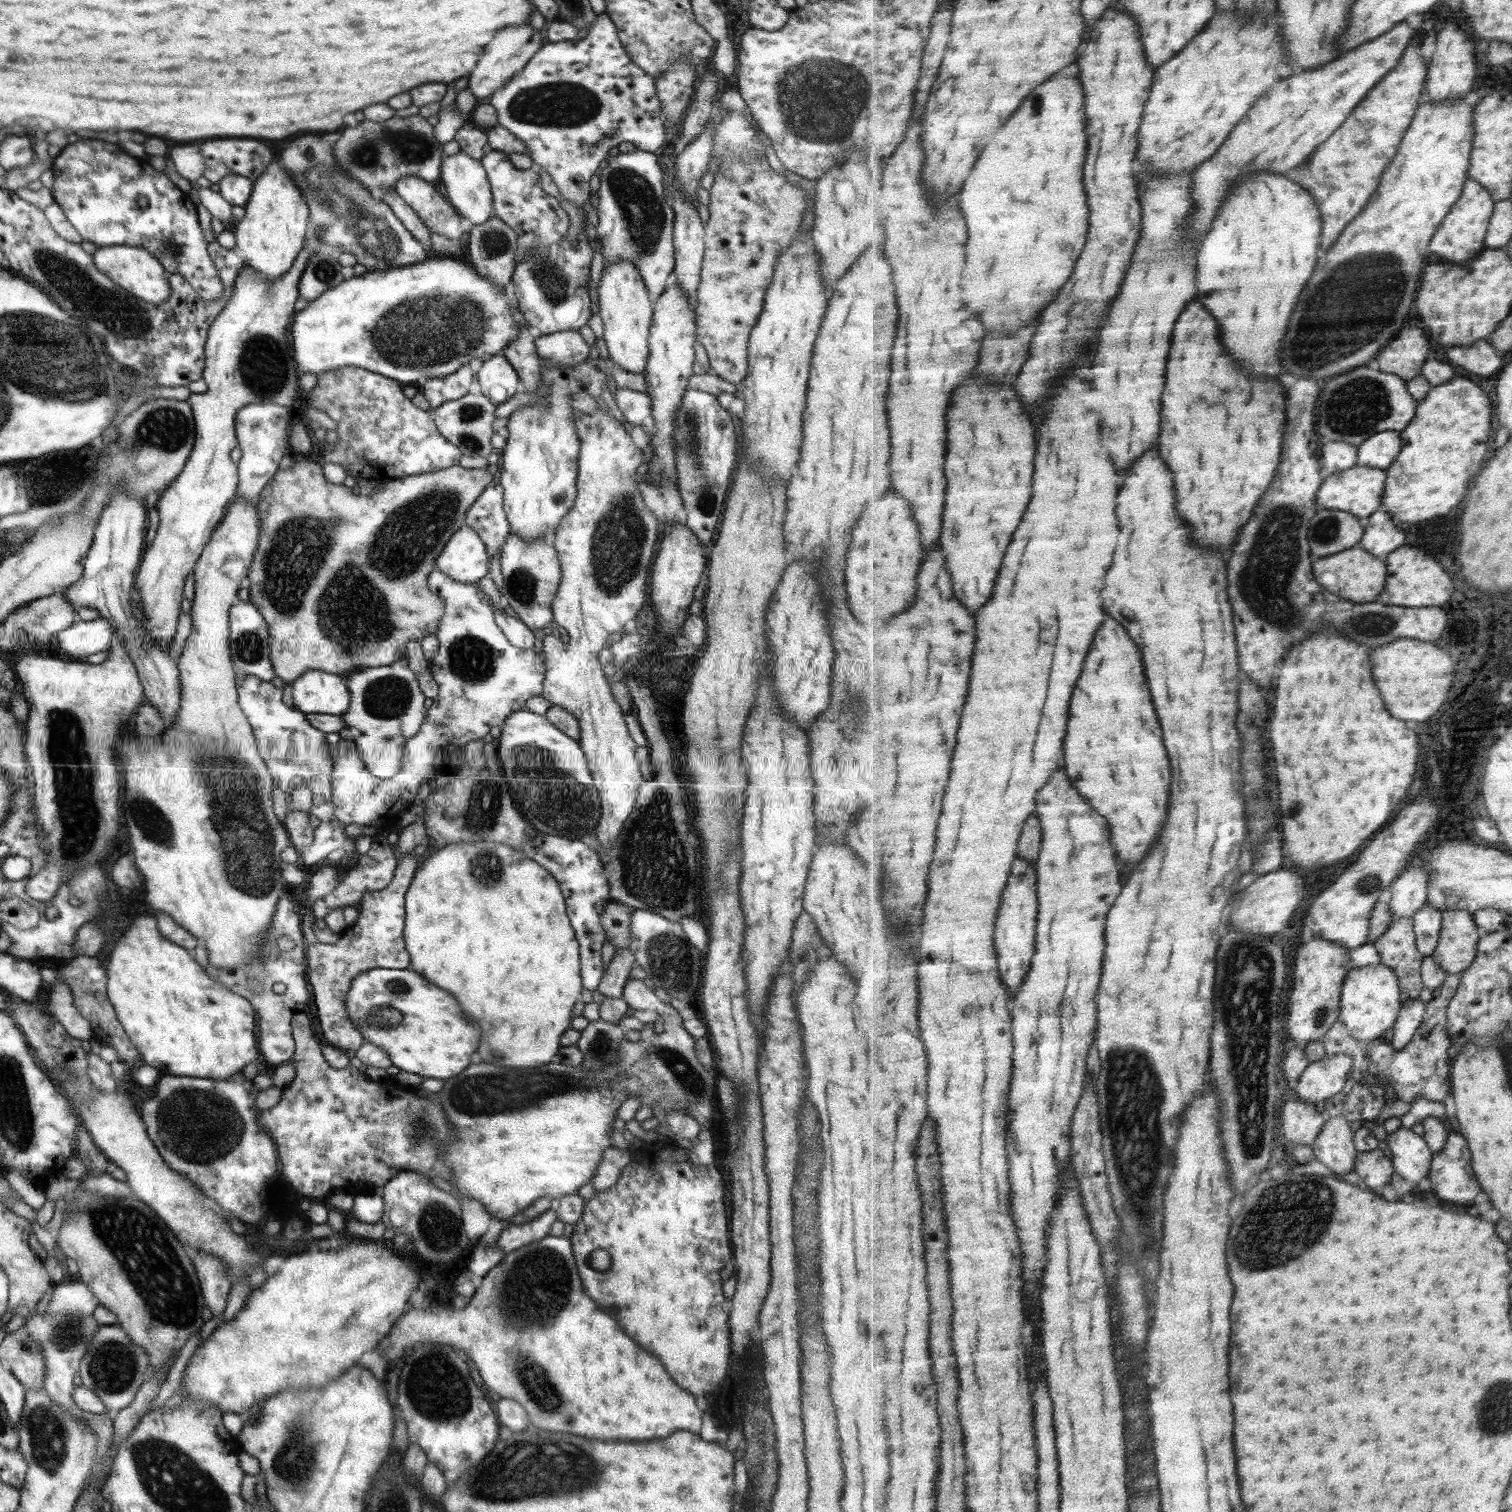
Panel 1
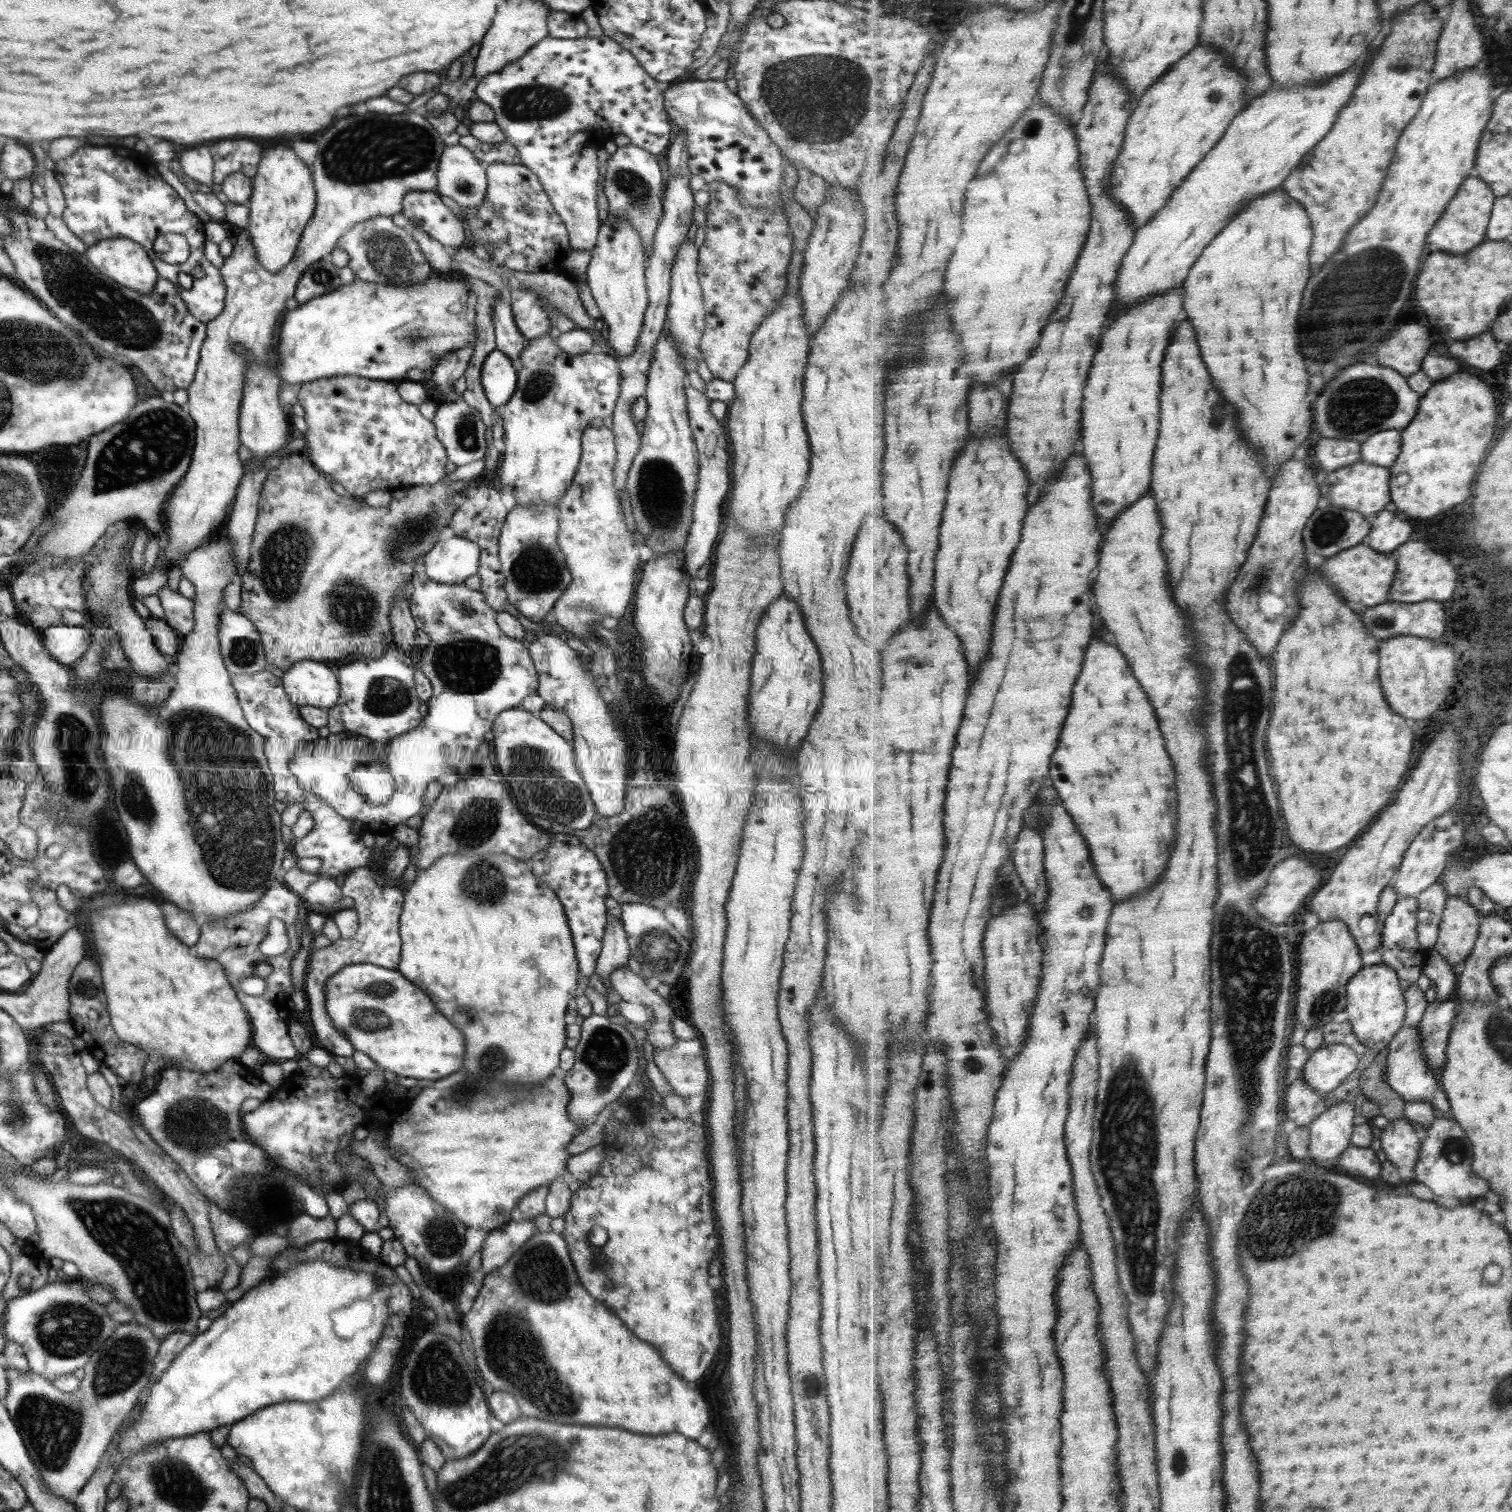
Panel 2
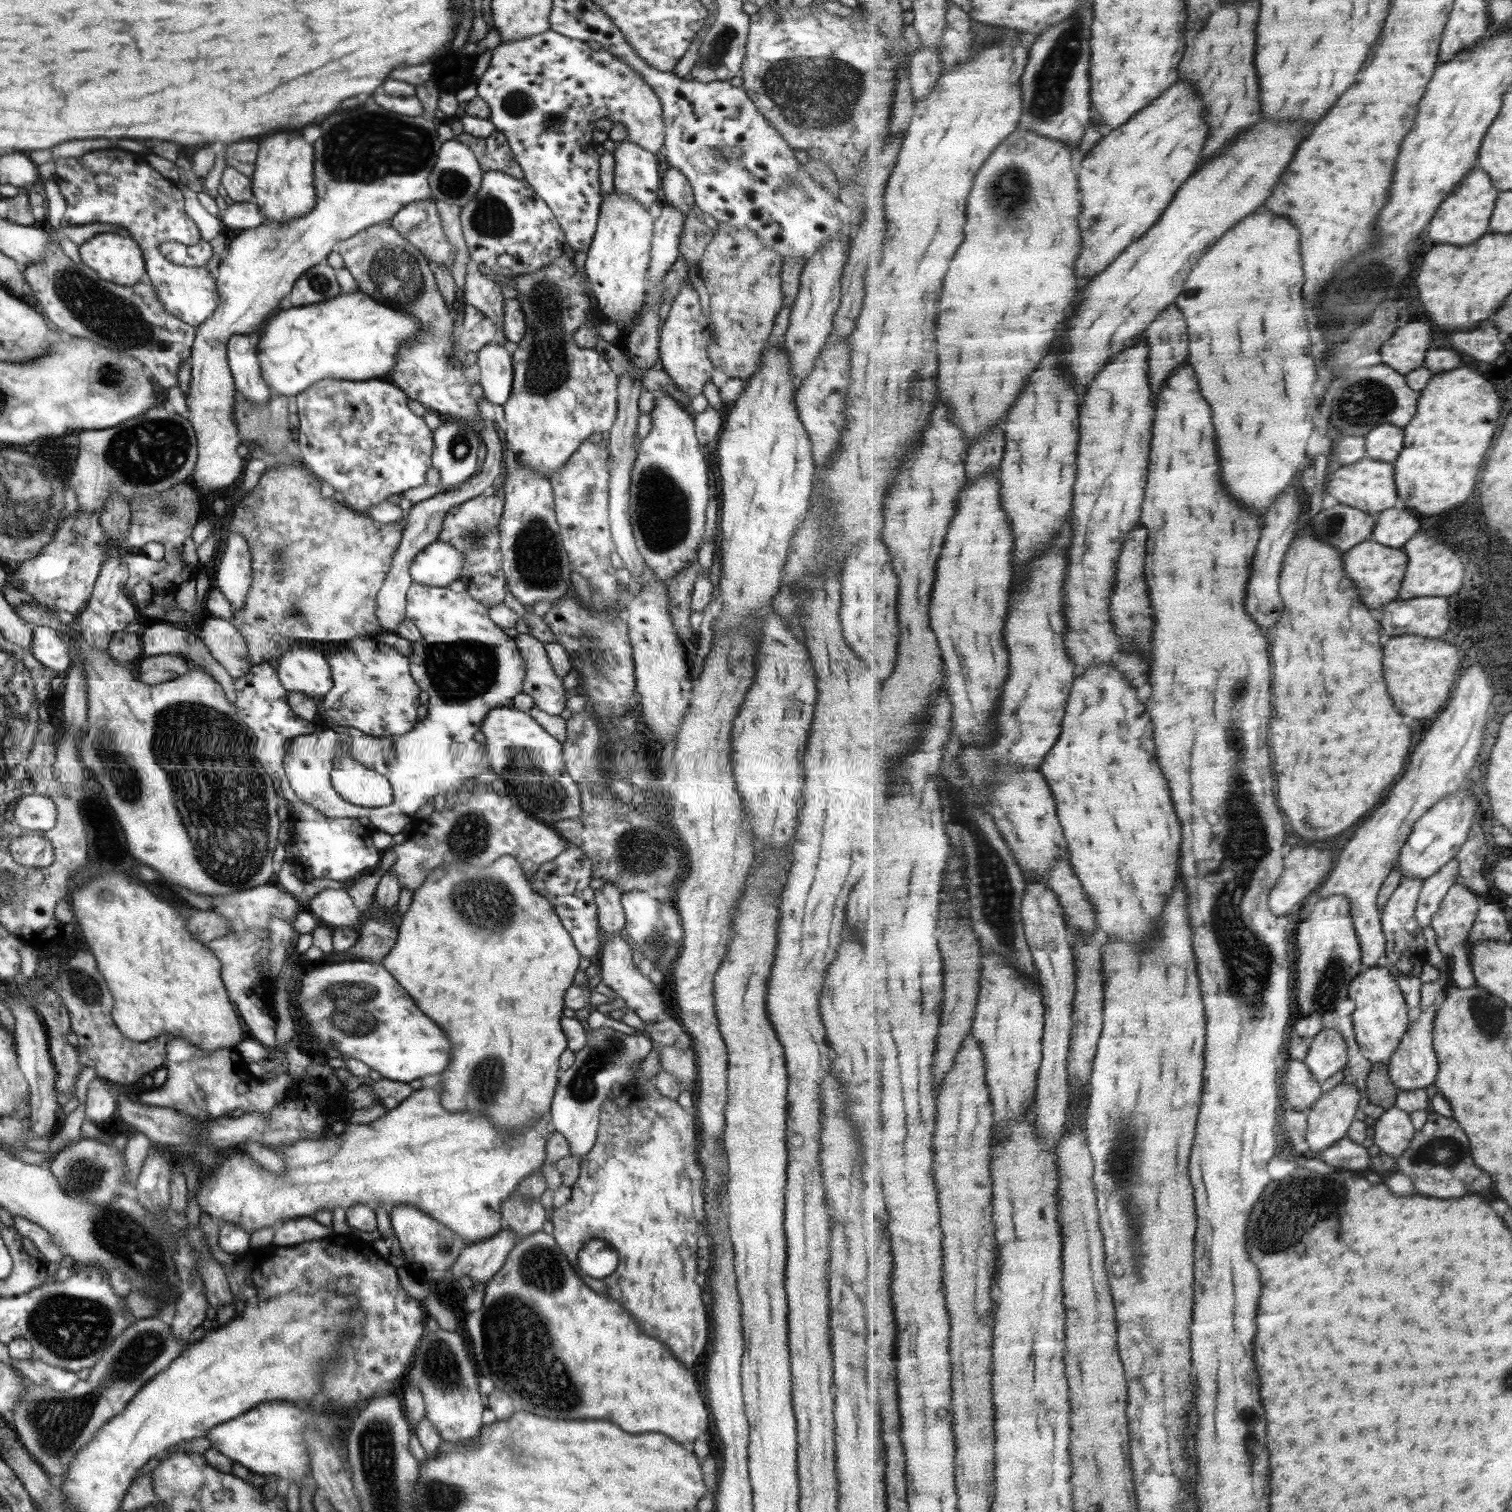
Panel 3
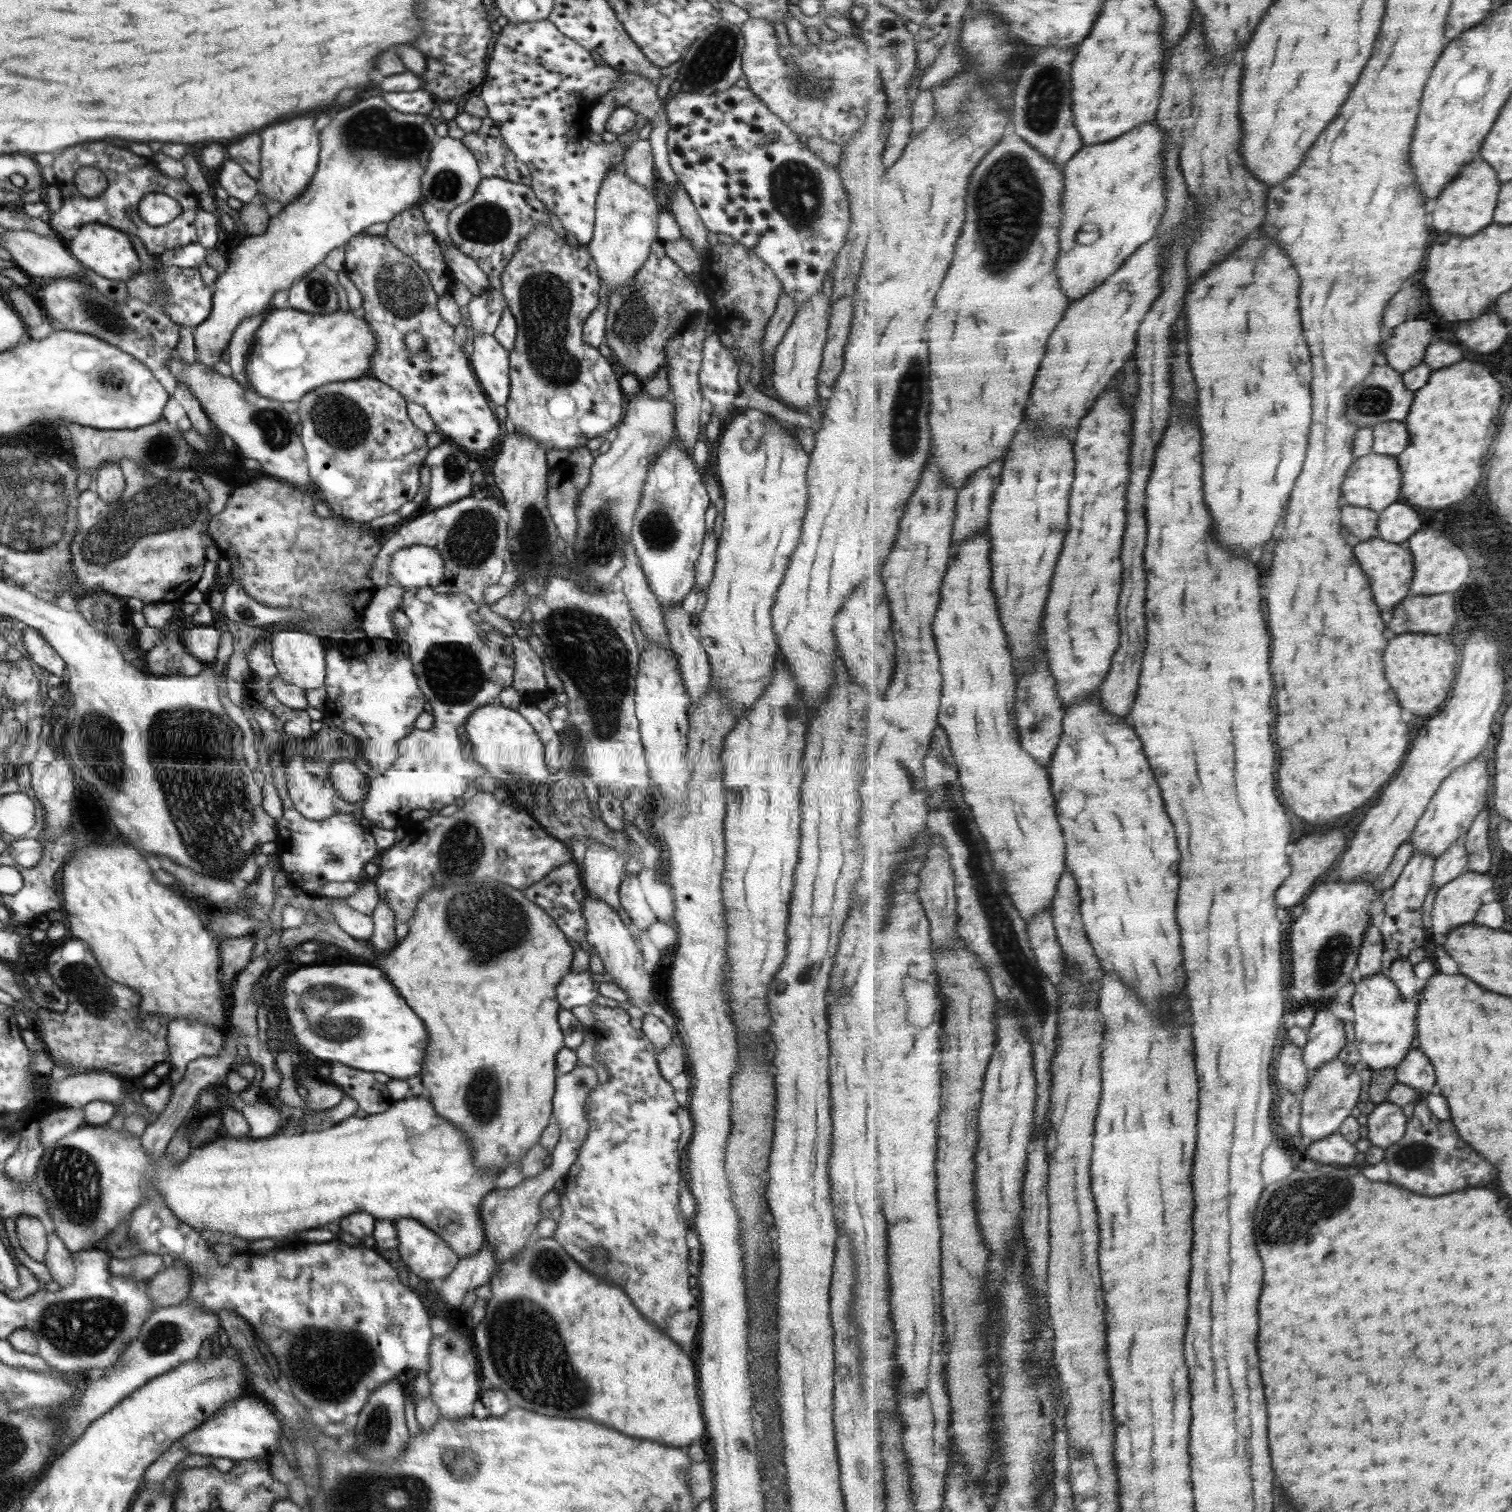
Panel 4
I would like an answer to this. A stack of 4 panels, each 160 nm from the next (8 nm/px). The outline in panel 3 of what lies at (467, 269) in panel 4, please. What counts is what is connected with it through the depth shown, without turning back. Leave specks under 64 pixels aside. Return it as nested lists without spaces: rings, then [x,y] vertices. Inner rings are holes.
[[[480,271],[467,273],[464,287],[464,303],[474,306],[496,324],[495,342],[500,346],[507,346],[504,335],[504,302],[501,286],[495,280]]]

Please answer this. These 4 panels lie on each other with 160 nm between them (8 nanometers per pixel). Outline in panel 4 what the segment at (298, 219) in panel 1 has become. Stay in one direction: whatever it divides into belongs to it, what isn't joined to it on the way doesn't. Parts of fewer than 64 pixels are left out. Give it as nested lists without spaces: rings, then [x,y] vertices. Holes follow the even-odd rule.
[[[306,114],[290,122],[276,124],[262,132],[260,193],[286,206],[306,190],[319,163],[321,131],[314,127],[316,116]]]

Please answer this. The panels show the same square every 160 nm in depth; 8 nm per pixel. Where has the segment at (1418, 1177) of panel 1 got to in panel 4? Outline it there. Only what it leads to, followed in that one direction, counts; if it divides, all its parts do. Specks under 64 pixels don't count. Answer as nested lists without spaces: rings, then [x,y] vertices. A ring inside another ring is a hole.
[[[1383,1102],[1369,1116],[1369,1140],[1386,1150],[1406,1136],[1408,1123],[1409,1118],[1399,1104]]]

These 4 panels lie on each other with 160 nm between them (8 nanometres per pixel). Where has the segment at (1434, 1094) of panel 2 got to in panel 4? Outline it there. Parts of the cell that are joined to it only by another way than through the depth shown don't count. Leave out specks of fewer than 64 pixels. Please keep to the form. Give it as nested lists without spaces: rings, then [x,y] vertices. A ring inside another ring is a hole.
[[[1420,1046],[1413,1048],[1406,1061],[1396,1069],[1398,1080],[1419,1090],[1425,1096],[1431,1094],[1438,1083],[1437,1070]]]

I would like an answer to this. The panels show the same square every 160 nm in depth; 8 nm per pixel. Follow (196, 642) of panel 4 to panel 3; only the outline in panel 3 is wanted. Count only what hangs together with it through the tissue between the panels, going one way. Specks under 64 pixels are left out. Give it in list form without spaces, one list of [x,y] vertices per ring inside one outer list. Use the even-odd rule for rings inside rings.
[[[206,616],[197,634],[233,679],[244,676],[253,666],[248,660],[247,644],[231,621]]]

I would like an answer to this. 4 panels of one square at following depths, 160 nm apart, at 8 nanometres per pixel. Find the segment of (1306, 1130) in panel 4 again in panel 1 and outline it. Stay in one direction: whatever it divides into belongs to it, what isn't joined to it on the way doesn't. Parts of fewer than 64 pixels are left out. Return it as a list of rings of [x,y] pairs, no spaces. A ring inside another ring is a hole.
[[[1343,1116],[1331,1118],[1313,1144],[1318,1160],[1338,1174],[1355,1170],[1359,1157],[1359,1147],[1355,1141],[1356,1127]]]

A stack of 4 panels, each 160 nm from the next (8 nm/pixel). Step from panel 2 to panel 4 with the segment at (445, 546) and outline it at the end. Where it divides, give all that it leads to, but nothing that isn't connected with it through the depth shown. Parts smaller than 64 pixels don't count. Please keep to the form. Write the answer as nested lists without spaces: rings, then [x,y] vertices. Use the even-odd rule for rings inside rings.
[[[414,545],[395,550],[389,558],[389,578],[406,591],[437,587],[442,583],[444,561],[429,546]]]

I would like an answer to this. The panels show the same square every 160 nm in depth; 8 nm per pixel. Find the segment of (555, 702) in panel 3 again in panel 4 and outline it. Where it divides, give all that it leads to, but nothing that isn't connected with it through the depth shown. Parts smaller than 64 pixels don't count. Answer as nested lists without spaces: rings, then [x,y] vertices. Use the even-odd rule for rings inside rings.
[[[512,635],[510,642],[511,657],[513,658],[514,676],[512,687],[522,697],[524,705],[537,706],[551,694],[544,678],[544,663],[527,639]]]

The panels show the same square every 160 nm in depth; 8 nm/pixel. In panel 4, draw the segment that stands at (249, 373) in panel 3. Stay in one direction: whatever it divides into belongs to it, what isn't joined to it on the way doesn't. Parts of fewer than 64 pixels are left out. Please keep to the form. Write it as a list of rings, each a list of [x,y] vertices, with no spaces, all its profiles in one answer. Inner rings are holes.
[[[262,313],[243,318],[229,341],[226,352],[225,360],[232,367],[231,378],[247,389],[252,389],[248,381],[247,358],[255,346],[256,330],[263,324],[264,319]]]

